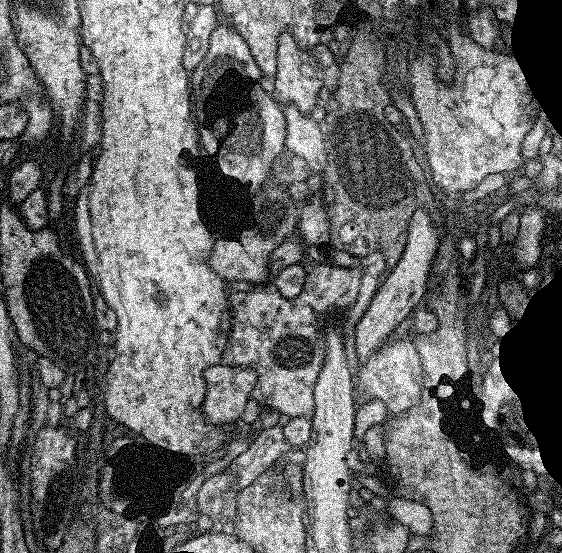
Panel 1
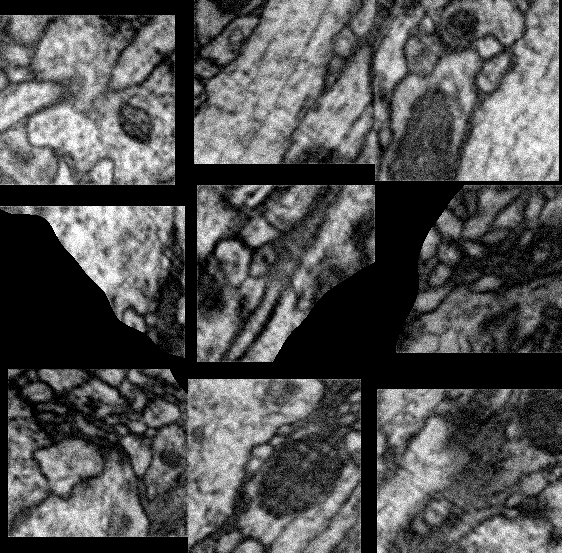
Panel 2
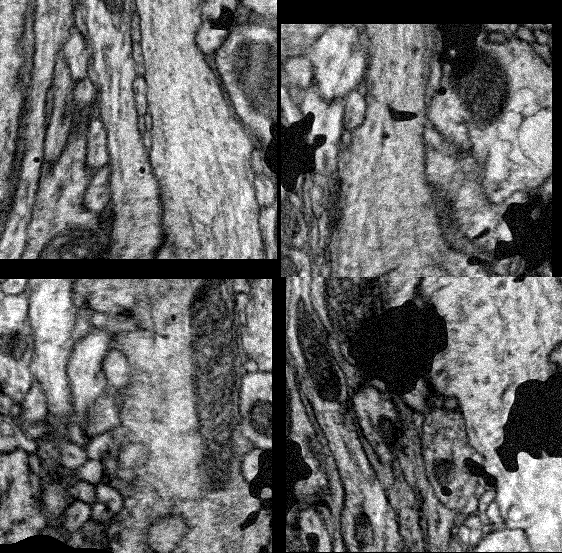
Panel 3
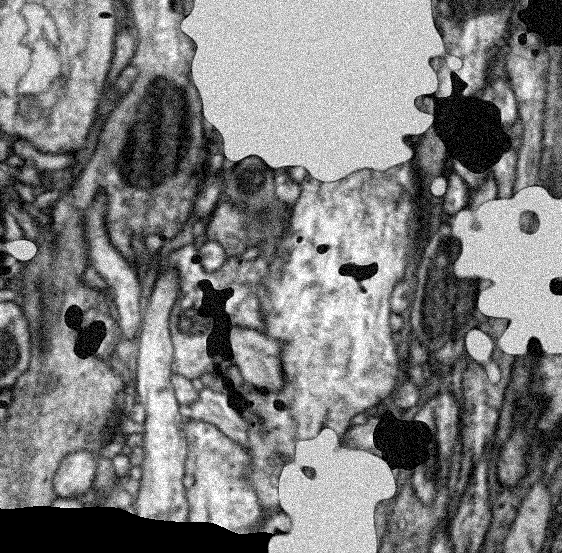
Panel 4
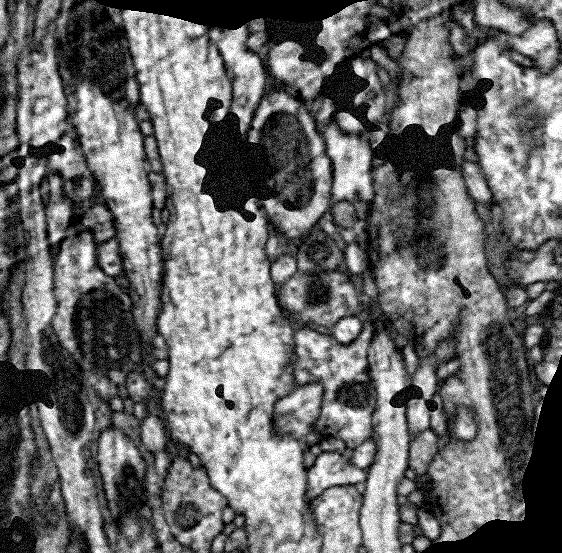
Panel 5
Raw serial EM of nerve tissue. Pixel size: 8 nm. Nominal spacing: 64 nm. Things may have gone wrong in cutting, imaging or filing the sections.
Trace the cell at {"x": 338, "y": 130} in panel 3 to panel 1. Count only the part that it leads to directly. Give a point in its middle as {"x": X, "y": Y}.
{"x": 305, "y": 138}

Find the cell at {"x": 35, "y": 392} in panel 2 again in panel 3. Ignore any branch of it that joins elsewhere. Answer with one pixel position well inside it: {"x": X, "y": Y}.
{"x": 34, "y": 410}

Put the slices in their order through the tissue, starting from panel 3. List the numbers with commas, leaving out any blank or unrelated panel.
3, 5, 4, 1, 2

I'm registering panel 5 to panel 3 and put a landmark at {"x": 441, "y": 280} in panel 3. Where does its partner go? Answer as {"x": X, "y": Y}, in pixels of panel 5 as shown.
{"x": 177, "y": 327}

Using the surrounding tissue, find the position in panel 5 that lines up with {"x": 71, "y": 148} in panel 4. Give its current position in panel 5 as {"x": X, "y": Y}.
{"x": 508, "y": 246}

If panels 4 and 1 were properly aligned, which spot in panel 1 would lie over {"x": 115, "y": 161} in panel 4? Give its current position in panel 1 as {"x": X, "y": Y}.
{"x": 406, "y": 186}

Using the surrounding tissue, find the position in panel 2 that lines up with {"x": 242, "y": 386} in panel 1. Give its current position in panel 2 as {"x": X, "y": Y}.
{"x": 46, "y": 458}

